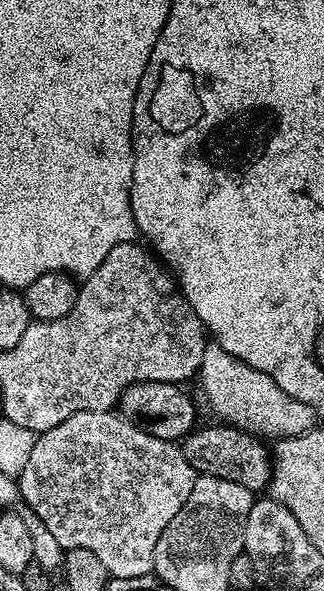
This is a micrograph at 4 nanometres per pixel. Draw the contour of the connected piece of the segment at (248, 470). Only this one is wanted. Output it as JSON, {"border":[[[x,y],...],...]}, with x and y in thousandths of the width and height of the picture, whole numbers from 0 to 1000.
{"border":[[[710,717],[627,721],[593,728],[559,746],[571,778],[593,787],[611,804],[670,805],[682,812],[719,812],[781,832],[827,827],[836,814],[840,770],[809,755],[802,743],[765,729]]]}

